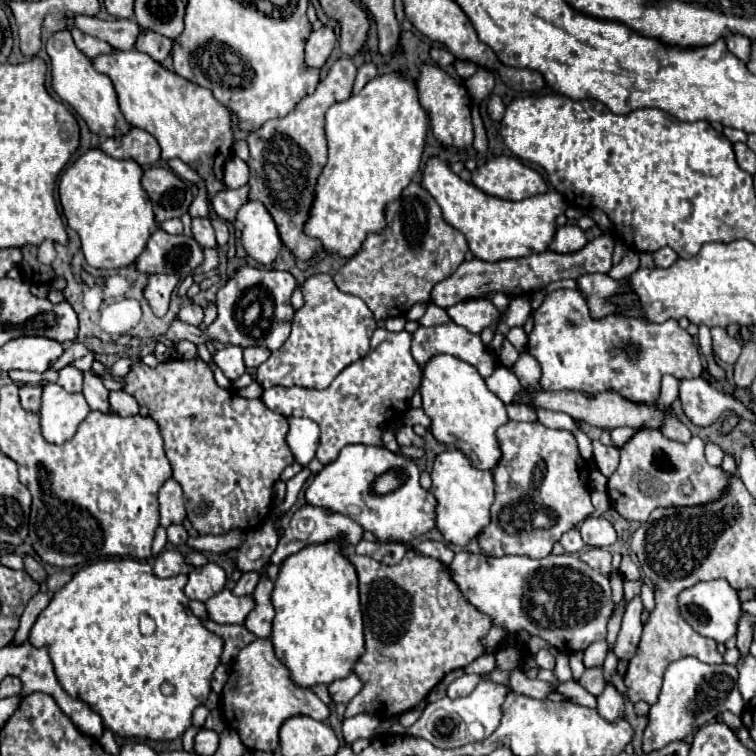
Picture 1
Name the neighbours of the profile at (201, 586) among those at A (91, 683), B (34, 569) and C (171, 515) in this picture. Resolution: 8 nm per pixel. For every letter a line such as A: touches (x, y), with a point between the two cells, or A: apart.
A: touches (184, 589)
B: apart
C: apart

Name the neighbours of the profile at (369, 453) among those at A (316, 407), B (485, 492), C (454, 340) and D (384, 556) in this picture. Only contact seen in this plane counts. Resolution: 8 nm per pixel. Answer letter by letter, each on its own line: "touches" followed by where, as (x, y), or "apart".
A: touches (352, 443)
B: touches (435, 507)
C: apart
D: touches (397, 542)

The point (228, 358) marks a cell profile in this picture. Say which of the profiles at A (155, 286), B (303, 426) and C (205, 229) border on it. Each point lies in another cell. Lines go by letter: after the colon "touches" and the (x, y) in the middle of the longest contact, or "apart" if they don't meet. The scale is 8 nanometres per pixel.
A: apart
B: apart
C: apart

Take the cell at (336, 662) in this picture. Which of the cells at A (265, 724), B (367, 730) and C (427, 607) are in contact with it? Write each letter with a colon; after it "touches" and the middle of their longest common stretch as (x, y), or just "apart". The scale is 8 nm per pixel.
A: touches (286, 667)
B: apart
C: touches (360, 608)

